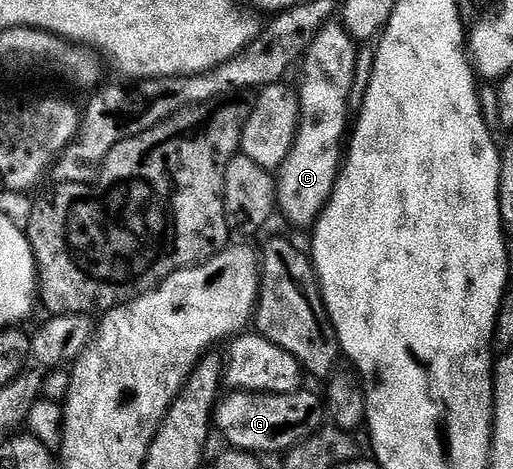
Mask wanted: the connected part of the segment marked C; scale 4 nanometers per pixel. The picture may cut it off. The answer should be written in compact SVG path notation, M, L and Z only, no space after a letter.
M329 22L316 35L302 61L304 85L298 88L300 132L287 162L278 169L278 208L282 216L284 212L285 218L296 228L315 229L332 193L336 191L336 182L346 156L346 137L350 132L348 103L356 88L360 48L361 45L343 23Z

